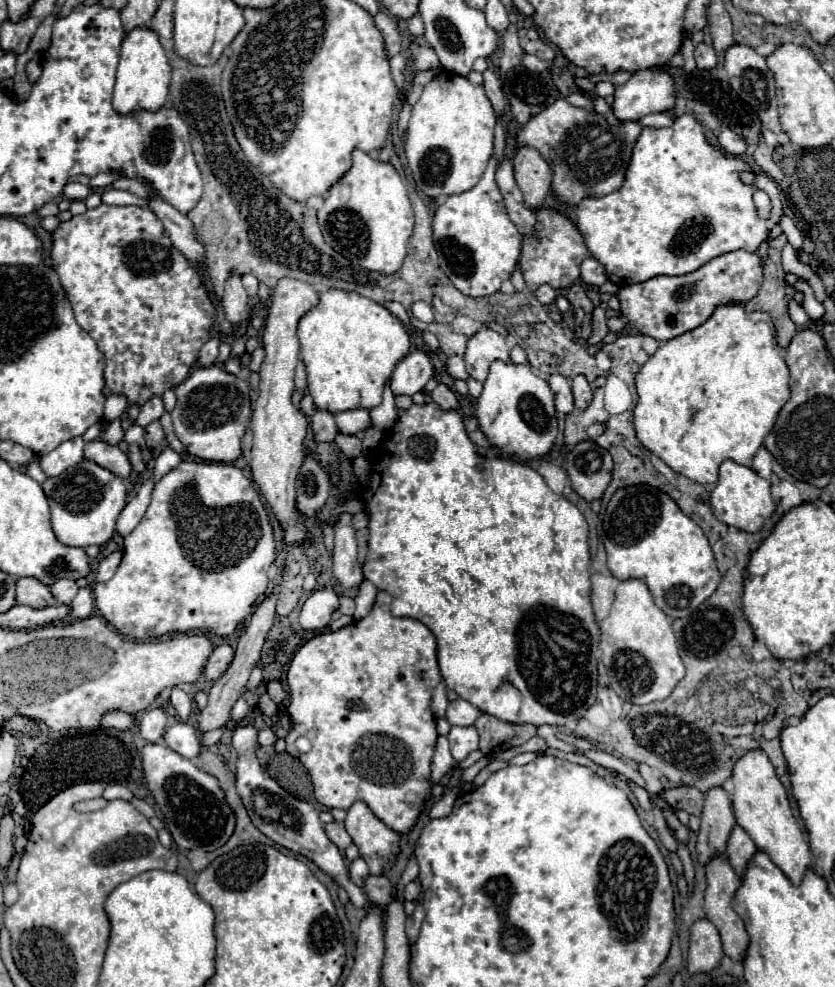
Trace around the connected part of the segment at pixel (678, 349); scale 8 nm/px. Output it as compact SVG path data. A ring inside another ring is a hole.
M726 304L726 306L718 306L714 310L714 314L698 328L676 336L668 342L662 342L660 348L656 350L654 356L650 356L650 360L640 368L640 372L636 374L636 392L638 392L638 404L634 408L634 428L636 428L636 436L638 440L652 452L656 454L662 462L666 462L672 470L688 476L694 482L700 484L714 484L718 480L718 466L722 464L722 460L734 460L742 466L750 466L752 464L752 456L758 452L758 448L762 446L766 434L772 430L774 420L780 412L780 408L786 404L786 400L790 398L790 390L788 390L788 368L782 356L780 346L774 340L774 326L768 314L764 312L746 312L744 306L740 304Z

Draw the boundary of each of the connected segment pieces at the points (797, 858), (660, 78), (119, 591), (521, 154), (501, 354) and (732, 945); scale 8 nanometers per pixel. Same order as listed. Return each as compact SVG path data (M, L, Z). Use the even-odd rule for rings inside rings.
M752 750L744 758L740 758L732 772L734 782L734 816L740 828L748 832L748 836L756 842L760 850L764 850L776 866L790 878L790 882L796 882L800 886L800 878L808 870L814 868L808 842L804 840L804 834L790 810L788 796L784 786L780 784L778 776L774 774L774 766L770 764L764 750Z
M648 68L616 88L612 112L618 120L640 120L648 114L668 112L674 104L674 78L664 68Z
M182 460L154 484L152 502L140 524L124 538L124 558L110 582L94 586L96 608L130 640L150 640L190 630L230 636L252 614L258 596L266 592L266 572L274 560L276 548L270 518L252 480L230 464Z
M518 148L512 158L514 178L524 194L524 206L536 210L550 190L552 172L548 162L534 148Z
M482 328L468 340L466 354L464 354L466 370L474 380L484 382L488 376L488 368L494 360L508 362L510 360L508 348L498 332L490 328Z
M714 858L708 866L706 866L706 878L708 878L708 888L706 888L706 896L704 896L704 910L708 920L718 928L720 938L722 938L722 946L724 946L724 954L730 956L732 960L742 962L744 960L744 950L748 950L748 932L744 928L744 922L740 920L740 916L732 910L732 898L736 896L736 890L740 888L740 878L736 876L736 872L728 866L726 858Z

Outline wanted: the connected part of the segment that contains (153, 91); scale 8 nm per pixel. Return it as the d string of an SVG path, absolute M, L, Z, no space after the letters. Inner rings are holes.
M134 28L126 34L120 50L120 62L116 70L116 86L112 106L118 114L132 114L136 110L160 110L168 98L170 86L170 64L164 54L162 44L158 42L156 32L148 28Z

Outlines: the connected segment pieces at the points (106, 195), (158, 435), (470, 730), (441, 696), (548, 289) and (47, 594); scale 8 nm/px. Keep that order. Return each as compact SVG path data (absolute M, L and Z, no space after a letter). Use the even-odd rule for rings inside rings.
M106 188L102 192L102 202L110 204L110 206L128 206L128 204L138 204L142 208L146 208L146 200L140 200L138 196L126 192L126 190L116 190L116 188Z
M156 420L156 422L152 422L152 424L146 426L146 446L148 446L150 450L154 450L154 448L158 448L162 442L164 442L164 430L162 430L160 422Z
M454 726L448 734L448 740L450 740L450 752L452 752L452 758L456 762L464 760L470 752L474 752L478 748L478 732L474 726Z
M440 682L432 694L432 710L438 718L442 718L446 714L448 708L448 698L446 698L446 684Z
M544 284L544 286L540 286L540 288L536 288L536 290L534 290L534 296L540 300L540 304L548 306L548 304L552 304L552 302L554 302L556 292L554 292L554 288L552 288L552 286Z
M18 578L16 582L16 602L32 608L52 606L56 600L46 584L36 578Z

